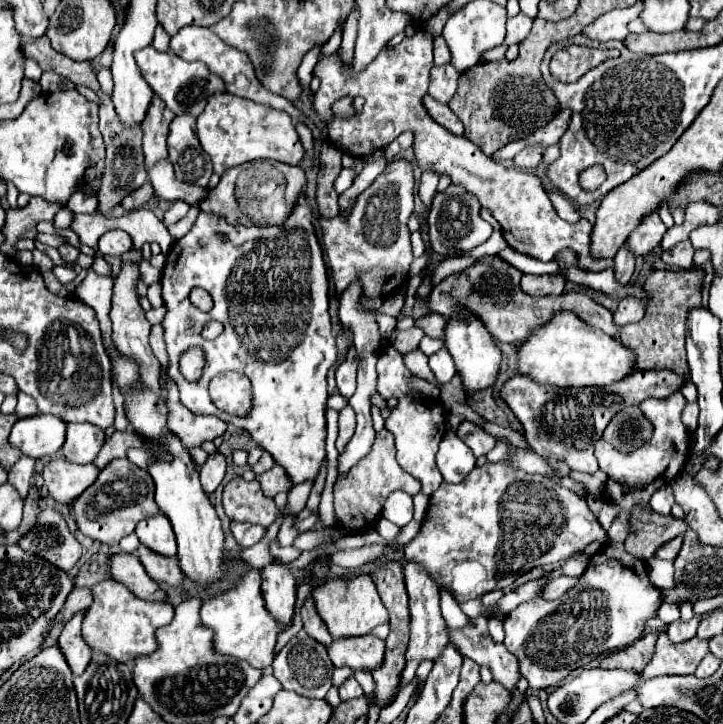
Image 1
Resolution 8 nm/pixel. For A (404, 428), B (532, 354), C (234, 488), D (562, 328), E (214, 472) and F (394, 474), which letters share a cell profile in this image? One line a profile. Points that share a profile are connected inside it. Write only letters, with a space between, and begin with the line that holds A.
A
B D
C
E
F

